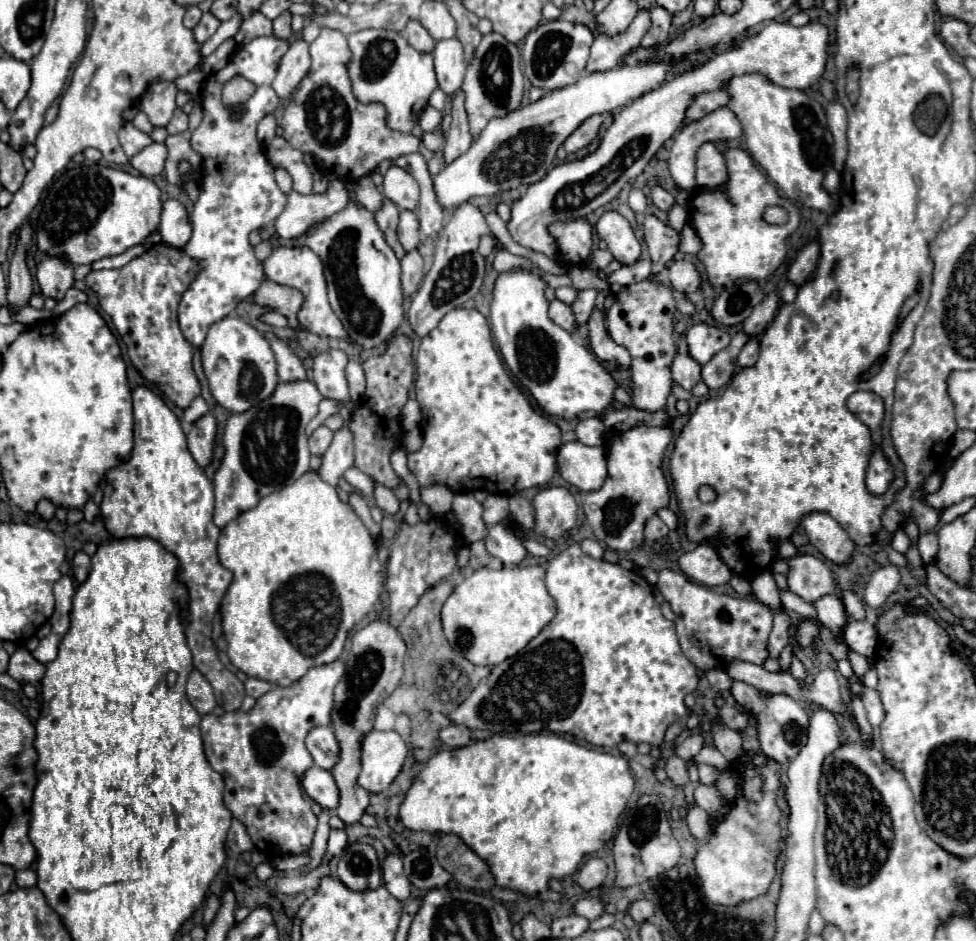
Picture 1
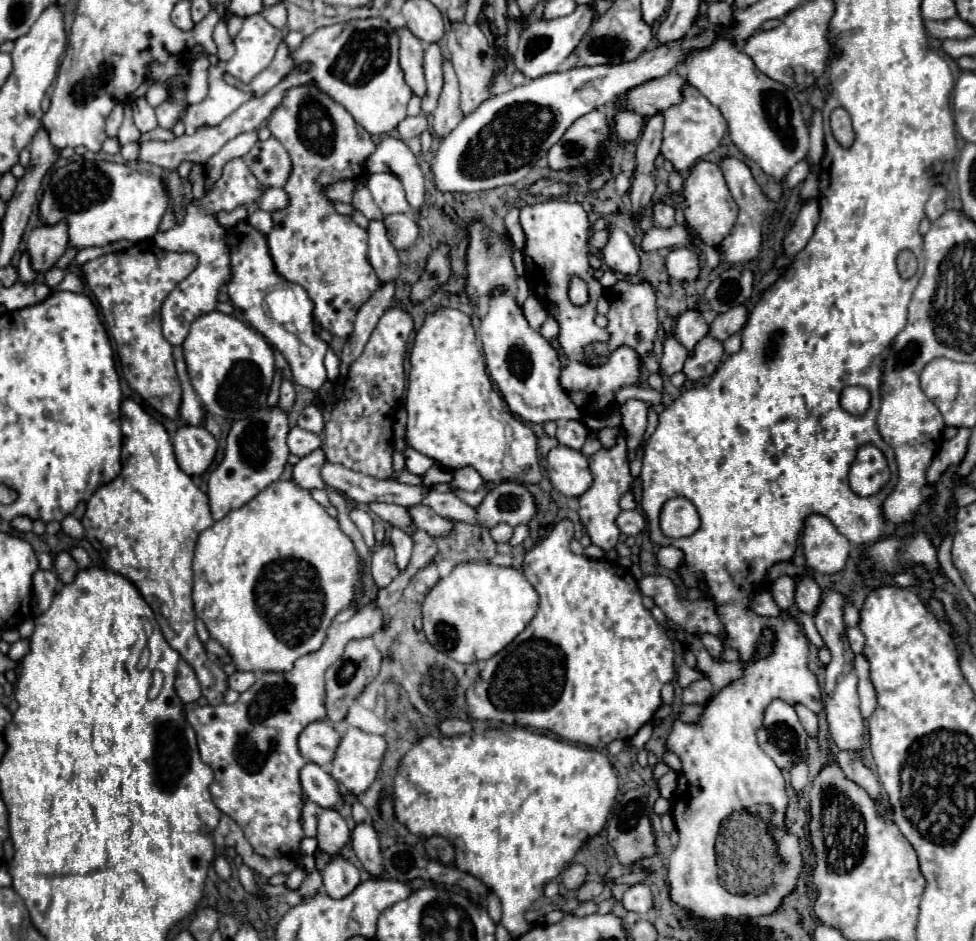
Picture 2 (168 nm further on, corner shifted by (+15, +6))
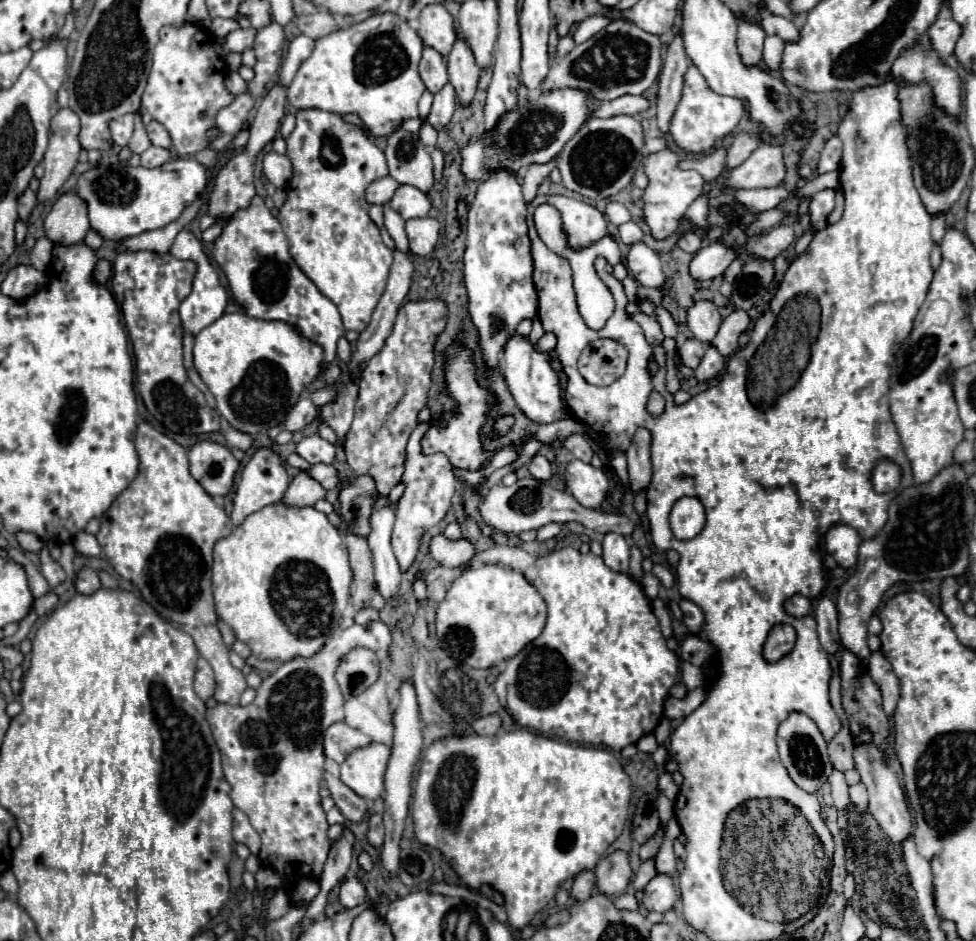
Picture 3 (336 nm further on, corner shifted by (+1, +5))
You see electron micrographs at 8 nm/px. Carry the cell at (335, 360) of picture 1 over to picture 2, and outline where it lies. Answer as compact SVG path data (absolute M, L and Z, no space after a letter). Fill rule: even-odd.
M248 220L238 222L232 230L226 230L226 244L230 252L230 280L226 290L230 302L242 312L254 330L258 330L278 352L284 354L292 370L292 380L304 388L318 390L328 382L324 368L324 354L328 344L318 336L318 322L314 320L314 302L308 298L308 292L294 282L284 280L272 262L268 252L266 234L258 232L248 224ZM234 240L238 240L234 244Z

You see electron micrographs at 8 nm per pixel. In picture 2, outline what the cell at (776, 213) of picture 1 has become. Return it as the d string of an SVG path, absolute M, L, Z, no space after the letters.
M698 162L690 172L686 186L684 186L684 202L682 210L686 216L686 224L700 236L700 240L712 248L718 248L722 240L730 234L734 220L738 216L738 206L732 200L732 194L726 186L724 174L718 164L712 162Z

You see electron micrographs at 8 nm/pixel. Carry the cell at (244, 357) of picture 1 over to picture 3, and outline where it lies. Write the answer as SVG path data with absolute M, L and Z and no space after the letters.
M224 313L218 321L214 321L212 325L208 325L206 329L202 329L202 331L194 337L194 365L196 365L196 369L198 369L198 373L200 373L200 377L202 377L202 381L208 385L210 393L216 397L216 409L218 409L218 413L220 413L234 429L244 431L244 433L248 433L248 435L256 435L256 433L264 431L264 425L270 429L270 427L278 425L280 421L284 421L288 409L300 399L302 391L318 377L318 373L320 373L320 361L322 361L322 349L320 349L318 345L310 343L308 339L302 339L290 325L286 325L286 323L282 323L282 321L260 321L260 319L252 319L252 317L244 315L244 313Z

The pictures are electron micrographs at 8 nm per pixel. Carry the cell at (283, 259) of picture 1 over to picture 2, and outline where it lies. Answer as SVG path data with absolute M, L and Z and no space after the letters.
M316 84L290 88L282 106L272 112L268 128L292 158L292 174L284 184L288 206L272 212L274 226L268 234L268 248L276 272L308 292L314 302L314 318L324 330L336 338L348 338L354 330L356 312L380 282L366 256L366 230L350 216L338 214L322 190L332 182L362 176L364 164L376 150L376 144L354 122L348 110L326 96Z

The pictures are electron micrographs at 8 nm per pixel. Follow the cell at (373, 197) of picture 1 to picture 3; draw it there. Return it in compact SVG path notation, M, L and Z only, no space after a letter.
M382 205L382 211L384 211L384 225L386 225L390 237L394 239L396 249L408 253L408 237L404 233L404 219L390 205Z

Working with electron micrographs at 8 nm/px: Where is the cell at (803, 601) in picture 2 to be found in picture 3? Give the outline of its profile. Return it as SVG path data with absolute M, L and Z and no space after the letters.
M820 597L816 603L814 619L818 623L818 637L820 637L820 645L824 647L824 651L828 651L828 653L840 651L842 645L840 645L840 637L838 637L836 603L828 597Z

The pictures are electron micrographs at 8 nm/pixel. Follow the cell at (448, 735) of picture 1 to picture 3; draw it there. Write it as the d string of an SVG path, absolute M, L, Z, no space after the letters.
M488 715L482 719L476 719L472 723L472 731L478 735L494 735L500 729L500 717L498 715Z

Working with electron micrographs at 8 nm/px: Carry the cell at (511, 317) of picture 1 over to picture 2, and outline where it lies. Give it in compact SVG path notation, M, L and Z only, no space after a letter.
M496 292L490 298L490 312L482 318L480 338L484 344L486 366L500 388L512 414L524 422L550 422L550 420L580 420L580 410L572 404L566 390L562 390L560 378L560 360L556 350L540 332L532 330L526 318L522 316L520 306L512 294Z

